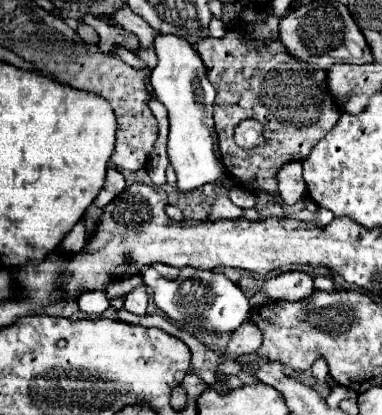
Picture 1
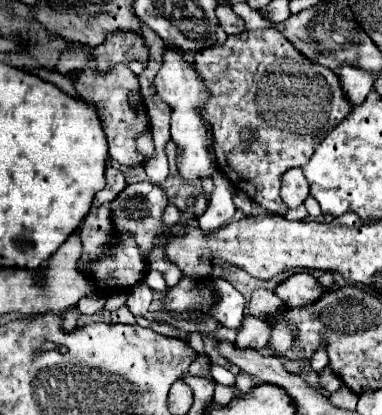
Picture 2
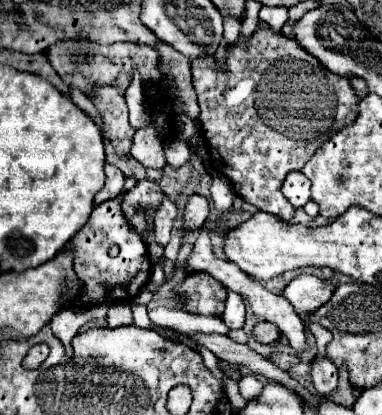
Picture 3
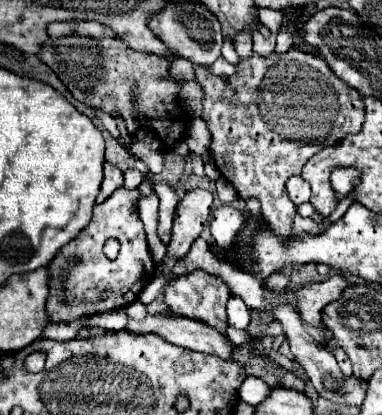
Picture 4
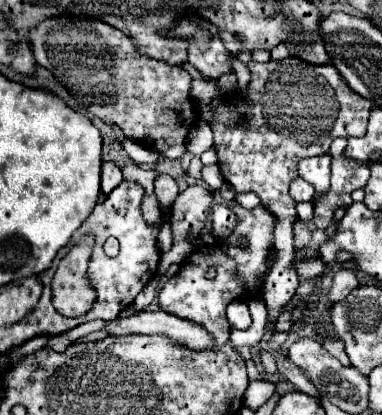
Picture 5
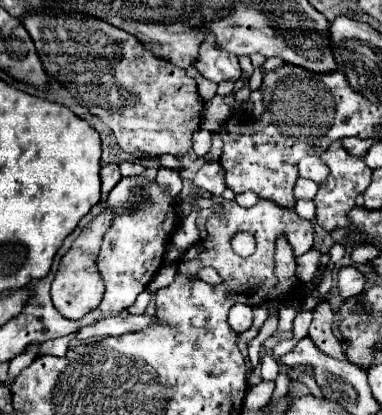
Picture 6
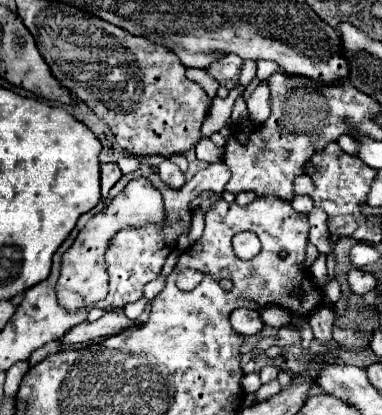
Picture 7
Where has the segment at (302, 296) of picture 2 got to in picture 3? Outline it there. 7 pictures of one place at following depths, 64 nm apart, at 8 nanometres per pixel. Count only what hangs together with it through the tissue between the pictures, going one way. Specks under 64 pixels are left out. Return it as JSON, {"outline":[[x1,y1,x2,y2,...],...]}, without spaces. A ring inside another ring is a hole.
{"outline":[[300,274,284,288,282,296,296,308,298,314,302,314,302,318,306,318,306,314,314,312,316,308,320,308,320,304,328,302,332,292,334,286,330,282,310,274]]}

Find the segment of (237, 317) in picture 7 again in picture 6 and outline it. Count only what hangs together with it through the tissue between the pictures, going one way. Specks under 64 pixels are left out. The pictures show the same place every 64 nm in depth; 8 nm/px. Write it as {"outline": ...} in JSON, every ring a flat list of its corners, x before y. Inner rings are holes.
{"outline":[[234,304,228,314,228,322,236,332,244,332,252,324,252,308,248,304]]}

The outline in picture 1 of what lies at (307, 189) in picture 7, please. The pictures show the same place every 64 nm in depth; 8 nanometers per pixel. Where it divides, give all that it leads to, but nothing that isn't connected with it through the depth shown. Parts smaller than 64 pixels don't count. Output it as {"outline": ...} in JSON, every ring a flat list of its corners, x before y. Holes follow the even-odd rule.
{"outline":[[286,162,282,170,276,174,278,192,284,204,294,204,306,194,306,184,302,178,302,164,300,162]]}

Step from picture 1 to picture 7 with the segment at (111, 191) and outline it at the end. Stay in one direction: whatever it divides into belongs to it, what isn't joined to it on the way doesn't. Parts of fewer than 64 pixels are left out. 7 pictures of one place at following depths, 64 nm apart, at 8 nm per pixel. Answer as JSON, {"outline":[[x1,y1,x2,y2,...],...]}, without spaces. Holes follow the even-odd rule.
{"outline":[[100,164,100,178,102,178,102,198,108,198,110,188,120,180,122,172,118,164]]}

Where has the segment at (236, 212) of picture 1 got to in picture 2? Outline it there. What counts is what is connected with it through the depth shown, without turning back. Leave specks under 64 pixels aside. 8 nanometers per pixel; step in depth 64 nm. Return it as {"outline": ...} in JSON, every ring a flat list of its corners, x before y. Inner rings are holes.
{"outline":[[220,172,212,180,214,180,214,190,210,196,210,204,206,212,198,218,198,226,204,232,210,232,212,228,226,224,236,214,236,206,232,202,232,182,228,180,228,176]]}

